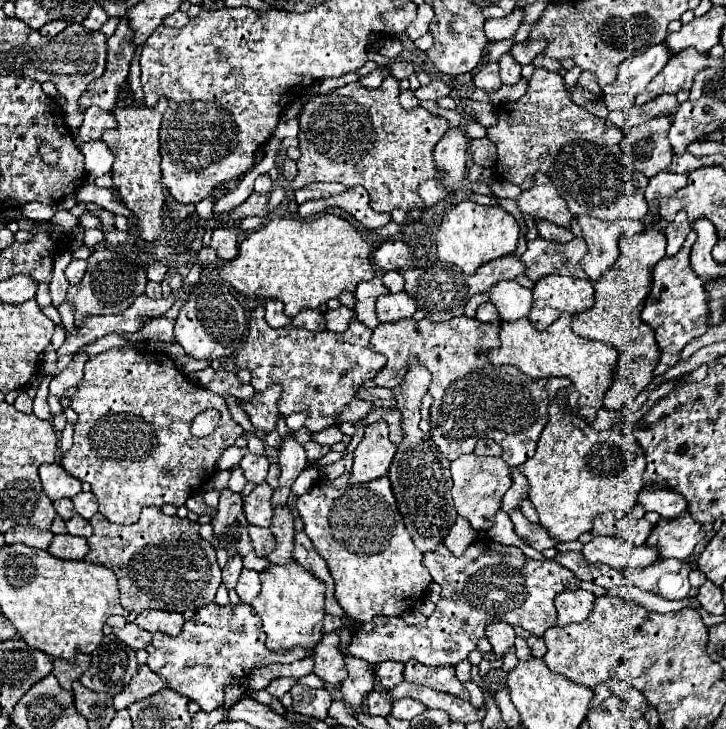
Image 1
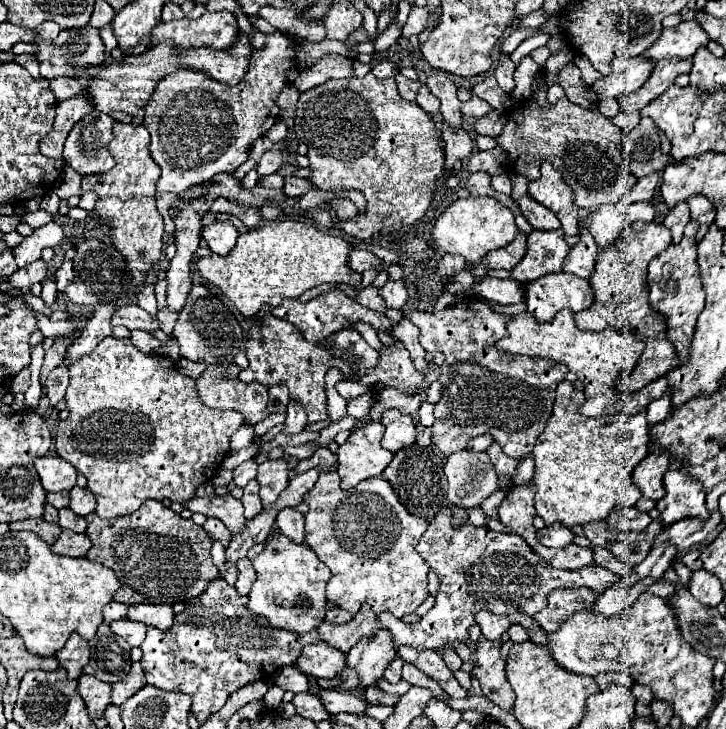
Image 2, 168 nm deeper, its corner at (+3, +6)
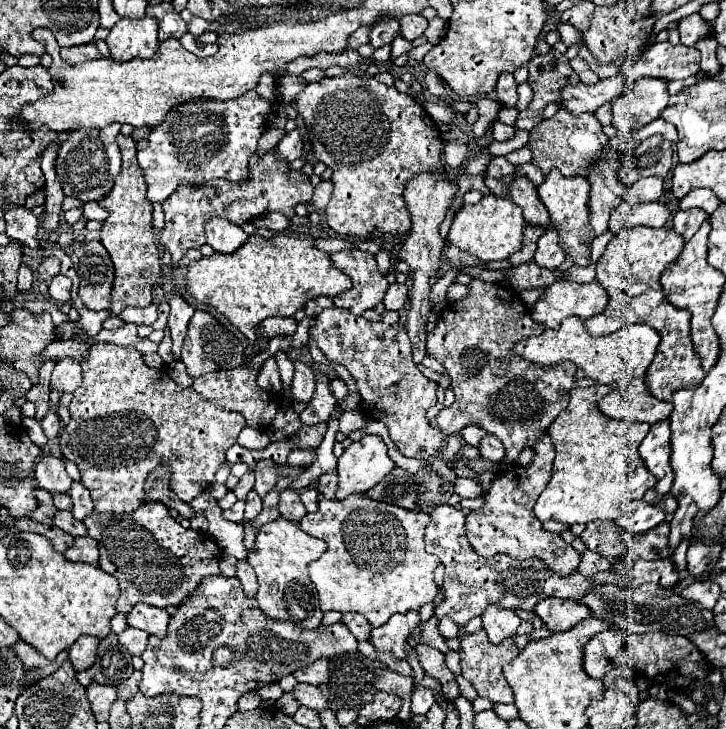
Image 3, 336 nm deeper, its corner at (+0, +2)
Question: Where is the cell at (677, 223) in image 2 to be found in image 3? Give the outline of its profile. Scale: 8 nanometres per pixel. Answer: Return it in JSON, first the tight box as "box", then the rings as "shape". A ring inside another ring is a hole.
{"box":[674,209,708,241],"shape":[[[688,209],[688,211],[678,211],[674,215],[674,229],[688,241],[698,227],[708,219],[708,215],[702,209]]]}

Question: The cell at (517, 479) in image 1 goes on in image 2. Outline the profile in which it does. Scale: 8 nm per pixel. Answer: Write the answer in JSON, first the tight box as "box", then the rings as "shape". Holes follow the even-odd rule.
{"box":[487,443,519,479],"shape":[[[493,443],[493,445],[487,449],[487,455],[491,457],[491,463],[495,465],[495,471],[497,471],[499,475],[505,475],[505,477],[513,479],[513,475],[517,473],[517,465],[519,465],[517,459],[507,457],[507,455],[501,451],[499,443]]]}

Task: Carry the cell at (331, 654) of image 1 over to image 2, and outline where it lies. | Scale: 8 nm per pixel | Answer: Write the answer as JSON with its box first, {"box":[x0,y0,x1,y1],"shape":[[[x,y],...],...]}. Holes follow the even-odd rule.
{"box":[295,643,345,679],"shape":[[[311,643],[301,651],[295,665],[303,673],[317,679],[333,679],[333,675],[339,675],[339,671],[345,667],[345,655],[333,647],[327,647],[327,643]]]}

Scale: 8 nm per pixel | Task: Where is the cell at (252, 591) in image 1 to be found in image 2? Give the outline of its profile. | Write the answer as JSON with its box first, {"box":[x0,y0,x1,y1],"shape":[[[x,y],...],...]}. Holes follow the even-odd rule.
{"box":[235,557,255,595],"shape":[[[247,557],[237,561],[237,569],[239,569],[239,577],[237,577],[235,589],[239,591],[239,595],[247,595],[251,585],[255,583],[255,569],[253,569],[253,565],[251,565],[251,561]]]}

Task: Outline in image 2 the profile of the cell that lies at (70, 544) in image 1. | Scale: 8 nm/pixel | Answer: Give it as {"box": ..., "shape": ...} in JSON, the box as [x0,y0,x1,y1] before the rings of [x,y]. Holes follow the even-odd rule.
{"box":[51,529,91,557],"shape":[[[63,529],[59,539],[51,545],[51,549],[59,555],[69,555],[69,557],[85,557],[85,553],[91,549],[91,539],[85,533],[73,533]]]}

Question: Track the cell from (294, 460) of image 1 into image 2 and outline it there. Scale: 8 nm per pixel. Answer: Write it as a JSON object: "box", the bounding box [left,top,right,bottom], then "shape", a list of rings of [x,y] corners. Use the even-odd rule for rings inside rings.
{"box":[283,403,307,433],"shape":[[[289,403],[289,407],[287,407],[287,419],[285,419],[285,423],[283,423],[283,431],[285,433],[301,433],[301,431],[305,431],[305,427],[307,427],[307,421],[305,421],[305,411],[303,411],[303,407],[297,403]]]}

